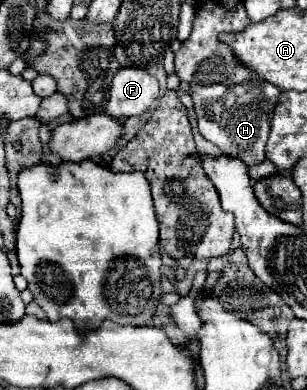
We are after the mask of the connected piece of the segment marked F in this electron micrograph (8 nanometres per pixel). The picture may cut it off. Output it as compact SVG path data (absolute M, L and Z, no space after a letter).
M120 68L112 78L106 114L118 120L142 116L158 98L158 80L140 68Z

